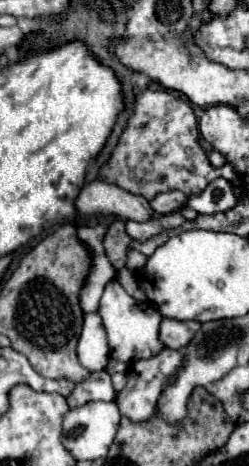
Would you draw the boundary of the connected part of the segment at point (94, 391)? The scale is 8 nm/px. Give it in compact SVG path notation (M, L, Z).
M98 371L98 373L90 373L86 379L76 383L74 391L68 397L68 405L78 407L90 401L114 401L114 399L116 399L116 391L112 387L110 375L106 371Z

